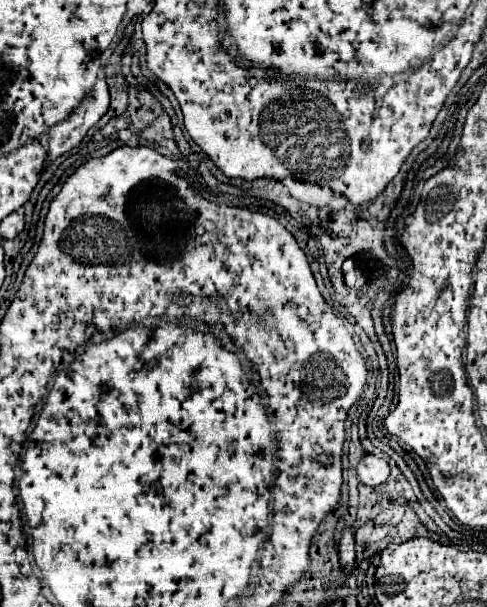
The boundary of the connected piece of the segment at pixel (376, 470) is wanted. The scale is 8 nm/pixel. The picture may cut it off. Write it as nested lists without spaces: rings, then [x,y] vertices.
[[[365,454],[357,464],[357,476],[367,486],[379,486],[389,478],[389,464],[373,454]]]

